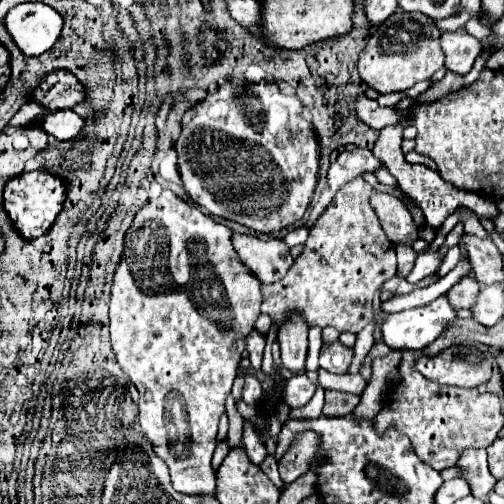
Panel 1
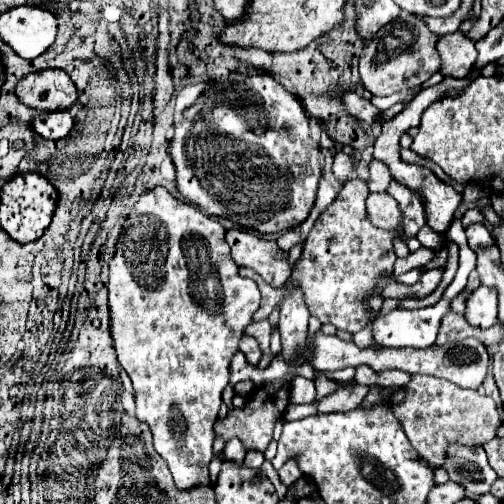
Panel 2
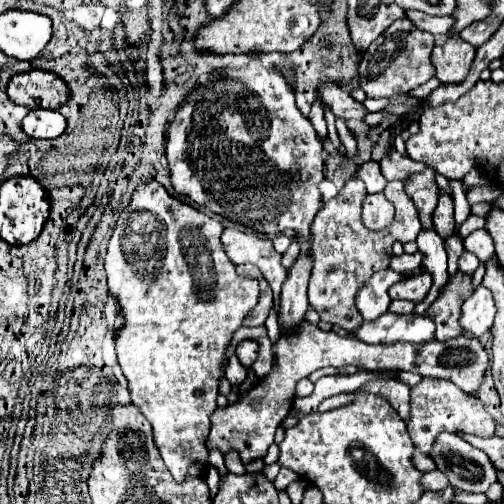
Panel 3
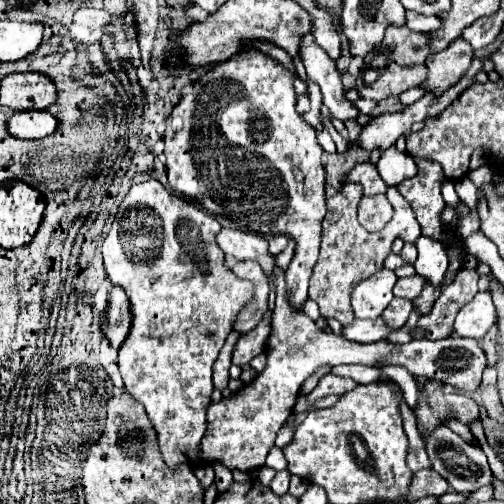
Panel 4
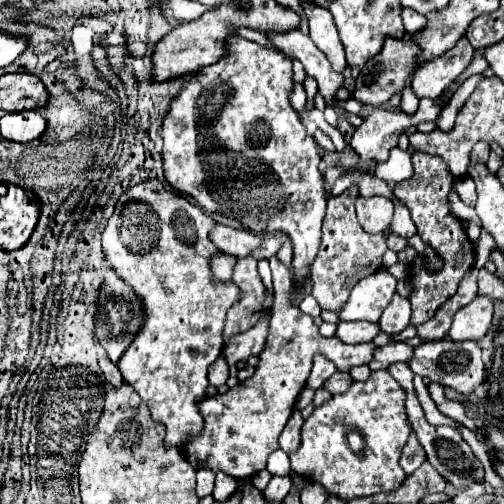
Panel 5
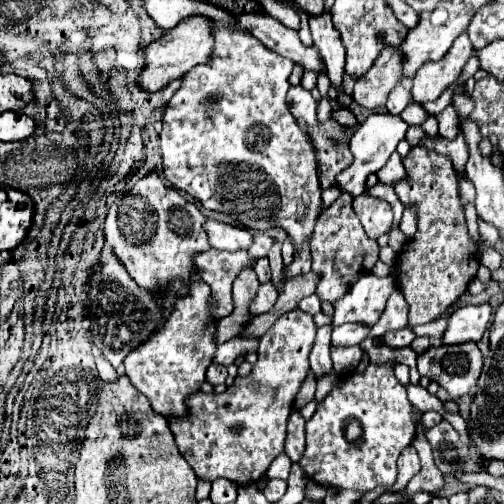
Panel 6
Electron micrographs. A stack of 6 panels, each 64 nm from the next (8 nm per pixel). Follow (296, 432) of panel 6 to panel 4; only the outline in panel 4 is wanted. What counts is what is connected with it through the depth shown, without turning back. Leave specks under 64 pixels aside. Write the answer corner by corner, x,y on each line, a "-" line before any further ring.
288,424
282,426
280,432
278,432
278,438
276,438
276,446
278,446
278,448
288,446
288,444
292,442
292,438
294,438
294,430
296,430
294,426
288,426

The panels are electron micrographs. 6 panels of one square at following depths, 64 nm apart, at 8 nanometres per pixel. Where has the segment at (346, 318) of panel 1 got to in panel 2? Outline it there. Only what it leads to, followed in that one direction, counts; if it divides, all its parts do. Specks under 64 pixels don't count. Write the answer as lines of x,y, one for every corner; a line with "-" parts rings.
354,178
344,184
336,200
320,214
316,220
316,226
312,228
310,236
304,242
304,250
300,260
296,262
290,280
282,288
272,288
266,284
258,272
252,268
240,268
240,276
252,278
260,292
262,292
262,302
260,308
254,312
254,322
270,316
272,308
280,304
280,300
296,286
304,288
304,298
310,308
310,314
318,316
322,324
332,324
340,330
350,330
350,334
356,334
368,324
368,314
364,310
364,296
372,290
372,284
378,272
392,272
396,254
392,252
392,240
394,238
414,238
418,230
426,224
424,218
424,208
418,202
418,198
400,182
392,180
388,186
388,194
396,198
396,202
402,208
402,228
400,230
378,230
376,226
370,224
366,216
366,198
368,198
368,186
364,180

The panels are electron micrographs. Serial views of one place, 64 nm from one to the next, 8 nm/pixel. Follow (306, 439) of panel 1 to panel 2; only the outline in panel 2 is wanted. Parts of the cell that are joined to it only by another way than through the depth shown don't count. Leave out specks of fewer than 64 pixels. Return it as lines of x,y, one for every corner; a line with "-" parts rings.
288,460
288,462
278,470
278,476
280,476
282,484
292,486
298,478
302,478
302,472
300,472
298,464
294,464
294,460

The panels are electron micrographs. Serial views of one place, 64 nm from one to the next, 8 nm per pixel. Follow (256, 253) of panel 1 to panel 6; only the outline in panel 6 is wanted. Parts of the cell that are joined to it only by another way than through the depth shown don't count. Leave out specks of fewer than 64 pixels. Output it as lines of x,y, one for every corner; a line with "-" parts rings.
206,220
204,230
210,238
210,246
216,250
236,252
236,250
246,250
252,244
252,236
248,230
242,230
224,222

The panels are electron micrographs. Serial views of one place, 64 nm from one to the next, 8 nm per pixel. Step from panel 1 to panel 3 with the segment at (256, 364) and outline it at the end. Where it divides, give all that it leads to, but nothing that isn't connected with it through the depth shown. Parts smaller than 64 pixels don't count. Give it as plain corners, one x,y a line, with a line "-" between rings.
242,340
236,346
236,356
240,362
244,362
246,368
250,368
258,356
258,342
256,340

